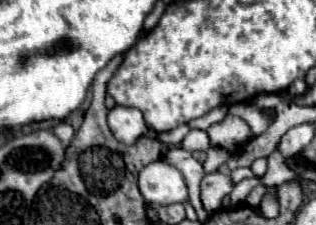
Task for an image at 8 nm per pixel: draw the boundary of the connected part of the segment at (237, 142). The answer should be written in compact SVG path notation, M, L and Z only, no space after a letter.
M227 115L221 123L211 125L207 129L207 135L213 147L221 147L231 155L239 153L245 147L245 143L253 139L249 125L241 117L233 117L233 115Z

